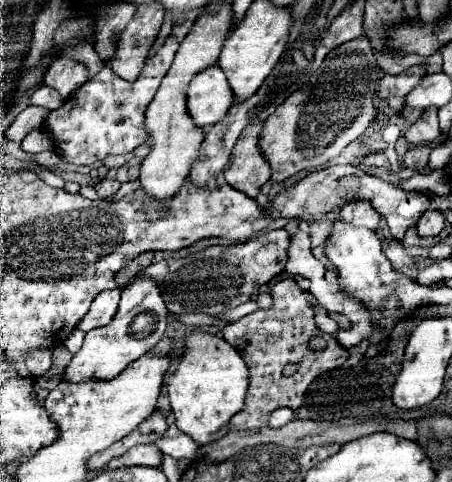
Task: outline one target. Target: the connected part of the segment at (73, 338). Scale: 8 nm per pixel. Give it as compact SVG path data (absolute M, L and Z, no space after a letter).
M74 329L74 331L68 335L68 339L64 341L64 345L68 347L68 351L70 351L72 355L76 355L76 351L78 351L80 345L82 345L82 339L84 339L84 333L82 333L80 329Z

